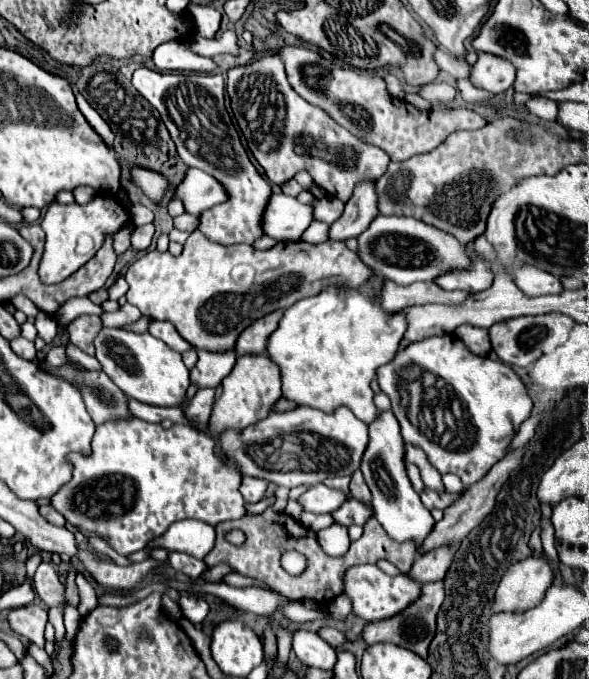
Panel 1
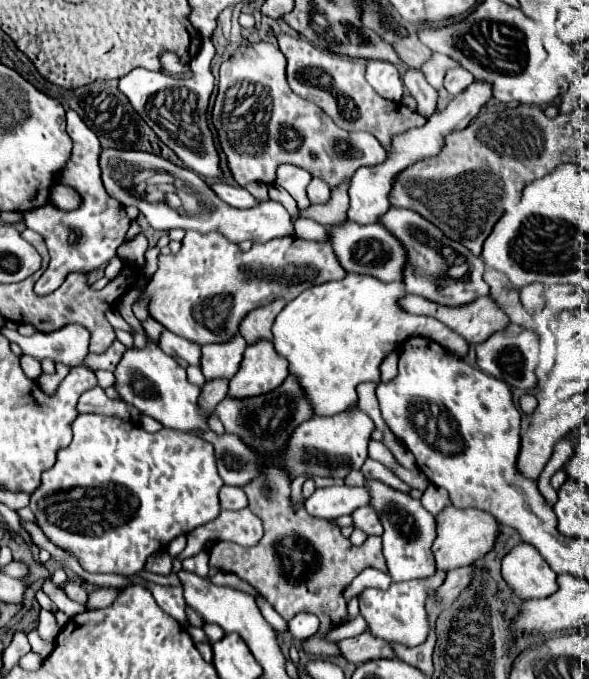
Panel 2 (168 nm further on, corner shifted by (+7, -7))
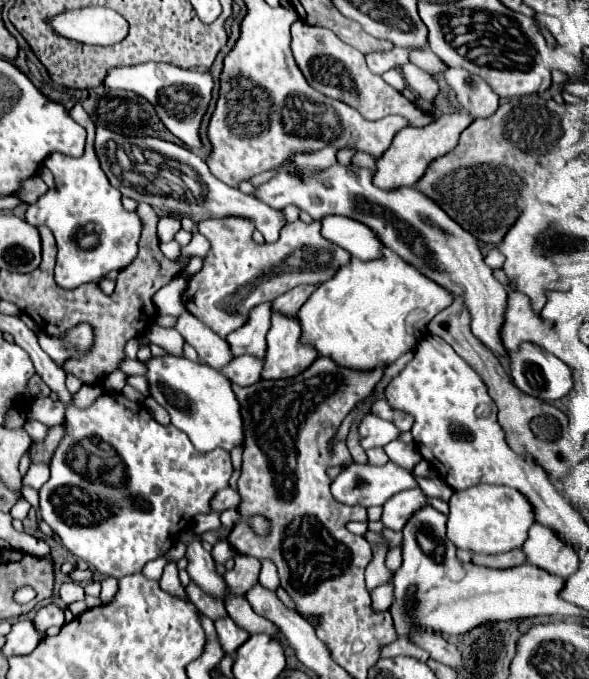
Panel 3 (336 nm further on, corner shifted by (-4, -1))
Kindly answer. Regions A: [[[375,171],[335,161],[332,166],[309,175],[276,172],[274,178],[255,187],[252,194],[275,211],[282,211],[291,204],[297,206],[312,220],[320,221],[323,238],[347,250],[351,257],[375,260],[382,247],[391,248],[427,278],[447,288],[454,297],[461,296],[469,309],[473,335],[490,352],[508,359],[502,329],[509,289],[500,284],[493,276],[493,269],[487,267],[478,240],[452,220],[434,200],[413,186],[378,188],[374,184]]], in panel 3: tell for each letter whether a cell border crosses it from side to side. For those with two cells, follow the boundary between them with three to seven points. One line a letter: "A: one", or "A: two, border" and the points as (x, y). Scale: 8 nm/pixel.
A: two, border (319, 220), (331, 214), (343, 215), (346, 218), (354, 219), (362, 223), (384, 246)

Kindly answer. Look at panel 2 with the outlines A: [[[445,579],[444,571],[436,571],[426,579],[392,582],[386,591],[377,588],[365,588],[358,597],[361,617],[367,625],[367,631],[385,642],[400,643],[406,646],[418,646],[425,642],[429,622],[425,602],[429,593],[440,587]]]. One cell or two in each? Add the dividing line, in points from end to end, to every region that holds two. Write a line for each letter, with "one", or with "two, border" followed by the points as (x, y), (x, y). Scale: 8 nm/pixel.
A: one

